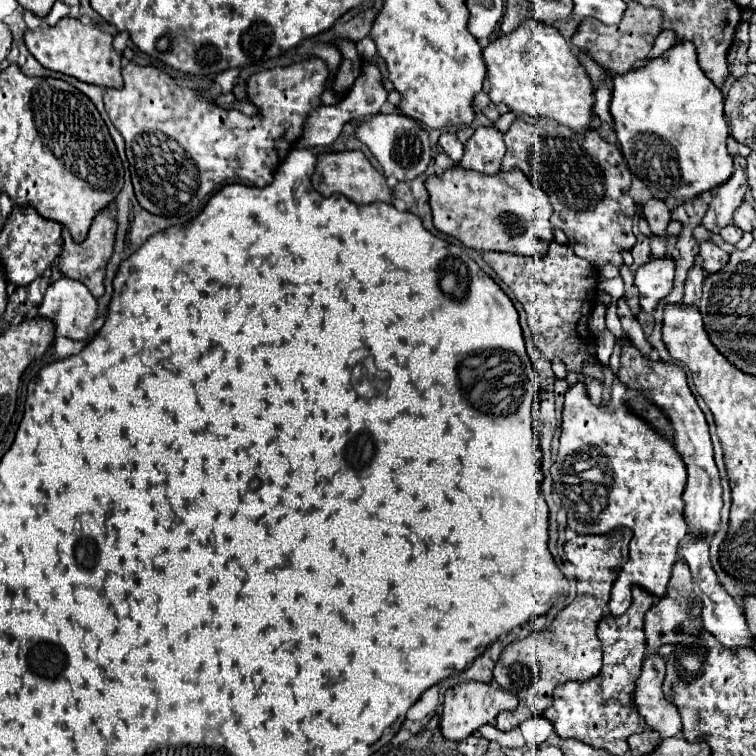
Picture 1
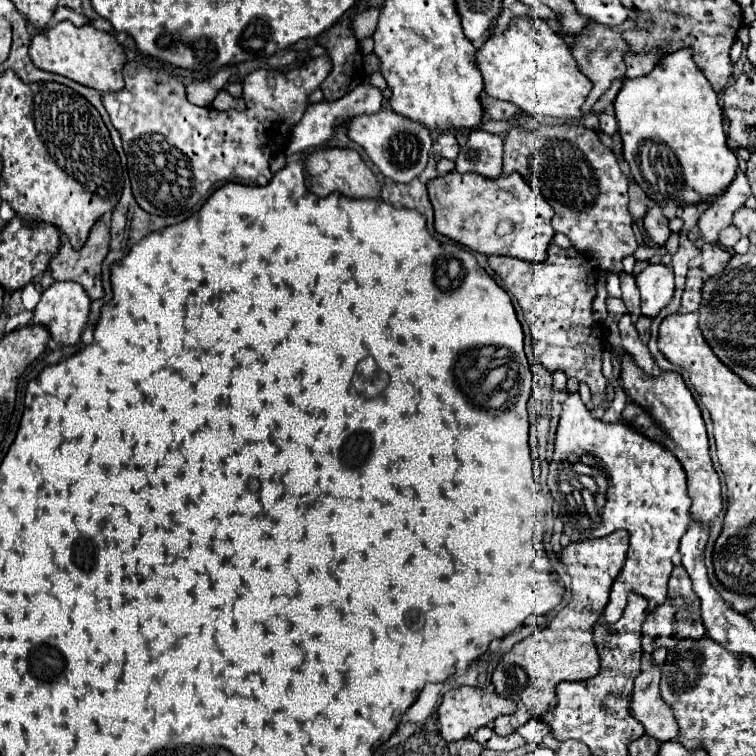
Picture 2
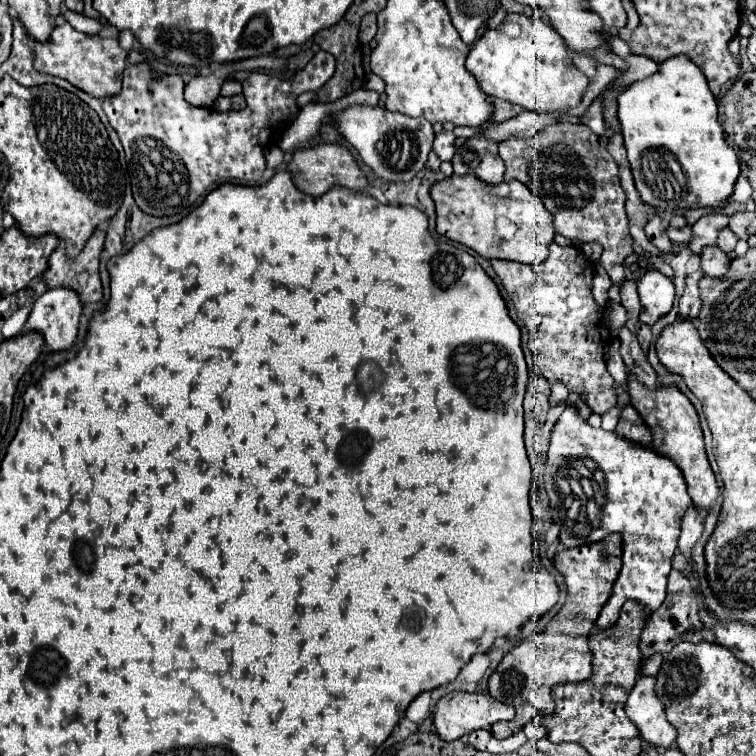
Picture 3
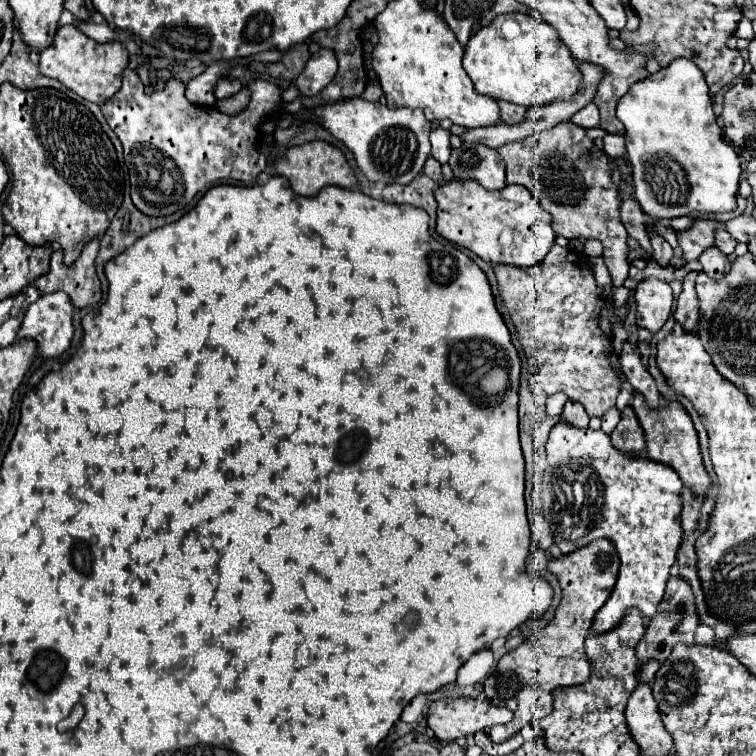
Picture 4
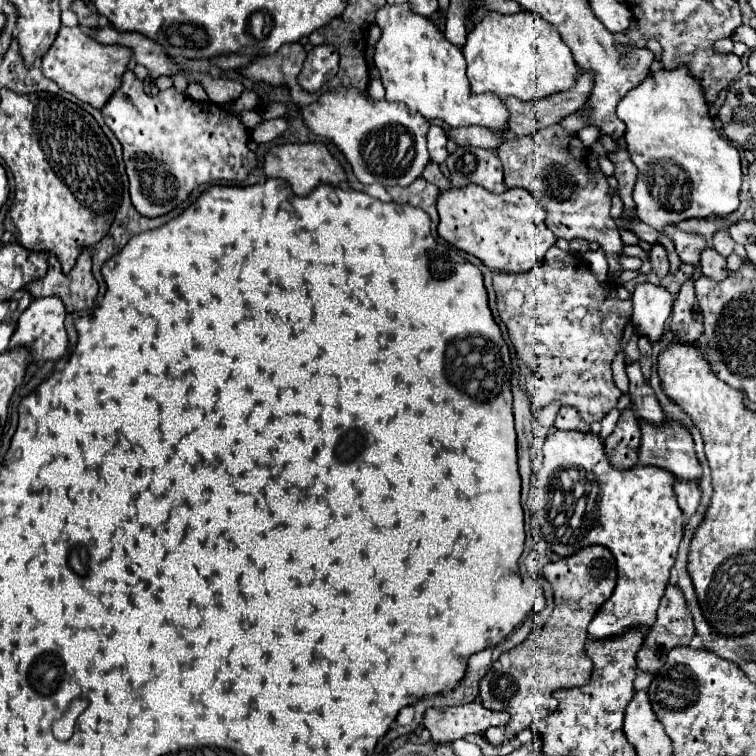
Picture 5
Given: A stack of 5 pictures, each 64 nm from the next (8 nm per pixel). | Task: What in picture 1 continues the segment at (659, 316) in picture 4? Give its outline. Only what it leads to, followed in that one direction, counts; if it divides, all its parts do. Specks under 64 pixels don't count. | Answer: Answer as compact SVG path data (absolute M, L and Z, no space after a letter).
M652 256L650 262L642 264L636 270L636 286L640 290L640 306L644 312L652 312L658 300L662 300L670 292L674 268L676 262L672 262L668 256L662 258Z

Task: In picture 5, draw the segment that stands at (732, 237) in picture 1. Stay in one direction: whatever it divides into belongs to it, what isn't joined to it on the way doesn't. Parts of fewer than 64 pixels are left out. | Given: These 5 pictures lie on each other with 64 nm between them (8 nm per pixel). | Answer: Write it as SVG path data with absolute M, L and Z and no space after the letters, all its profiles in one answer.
M720 228L714 238L712 238L712 244L710 244L714 250L718 250L722 256L730 256L734 252L734 240L730 238L728 230L726 228Z

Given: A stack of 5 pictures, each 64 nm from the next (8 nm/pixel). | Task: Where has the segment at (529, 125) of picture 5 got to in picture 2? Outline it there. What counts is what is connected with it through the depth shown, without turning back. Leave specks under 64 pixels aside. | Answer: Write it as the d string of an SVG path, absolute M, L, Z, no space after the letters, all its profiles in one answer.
M486 94L480 96L480 104L484 108L484 114L490 116L492 120L506 120L506 118L512 118L518 112L518 108L514 104L508 104L508 102L502 102L502 100L492 100Z

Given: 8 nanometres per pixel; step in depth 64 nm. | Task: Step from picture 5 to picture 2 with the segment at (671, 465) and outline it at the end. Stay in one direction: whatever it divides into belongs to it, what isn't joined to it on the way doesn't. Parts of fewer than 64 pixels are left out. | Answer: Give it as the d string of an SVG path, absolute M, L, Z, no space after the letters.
M624 354L622 358L622 372L620 380L624 386L624 392L644 406L652 418L666 430L668 438L664 440L664 446L676 454L680 460L686 476L688 476L688 496L692 500L690 506L690 516L694 522L702 524L712 524L720 510L722 510L722 494L720 494L720 478L712 466L710 460L710 444L708 444L708 434L706 426L702 420L702 412L694 402L694 396L690 394L684 378L678 372L662 372L658 376L648 376L640 366L636 366L634 358L630 354Z

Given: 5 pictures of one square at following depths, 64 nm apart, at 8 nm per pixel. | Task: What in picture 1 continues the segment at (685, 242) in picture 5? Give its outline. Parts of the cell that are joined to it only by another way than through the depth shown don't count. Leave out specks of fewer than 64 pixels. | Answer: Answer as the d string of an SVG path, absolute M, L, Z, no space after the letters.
M734 170L734 174L720 186L716 186L712 194L710 208L702 220L702 226L706 226L712 232L720 232L724 226L732 222L734 210L744 202L744 192L748 190L748 180L744 170Z

